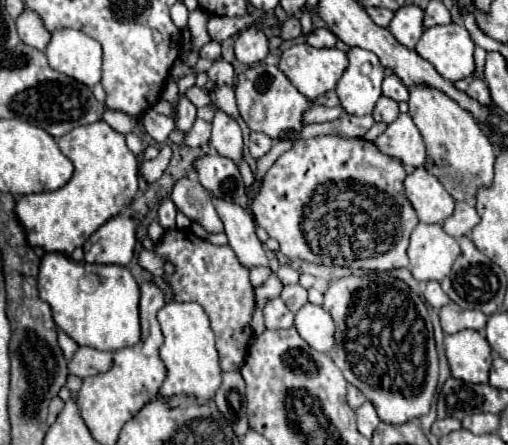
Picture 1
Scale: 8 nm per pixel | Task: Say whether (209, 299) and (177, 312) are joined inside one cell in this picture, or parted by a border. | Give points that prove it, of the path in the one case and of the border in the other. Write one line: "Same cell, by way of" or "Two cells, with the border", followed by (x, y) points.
Two cells, with the border (174, 300), (179, 302), (196, 302), (204, 308), (210, 322), (210, 327), (214, 332), (220, 367), (223, 372)

